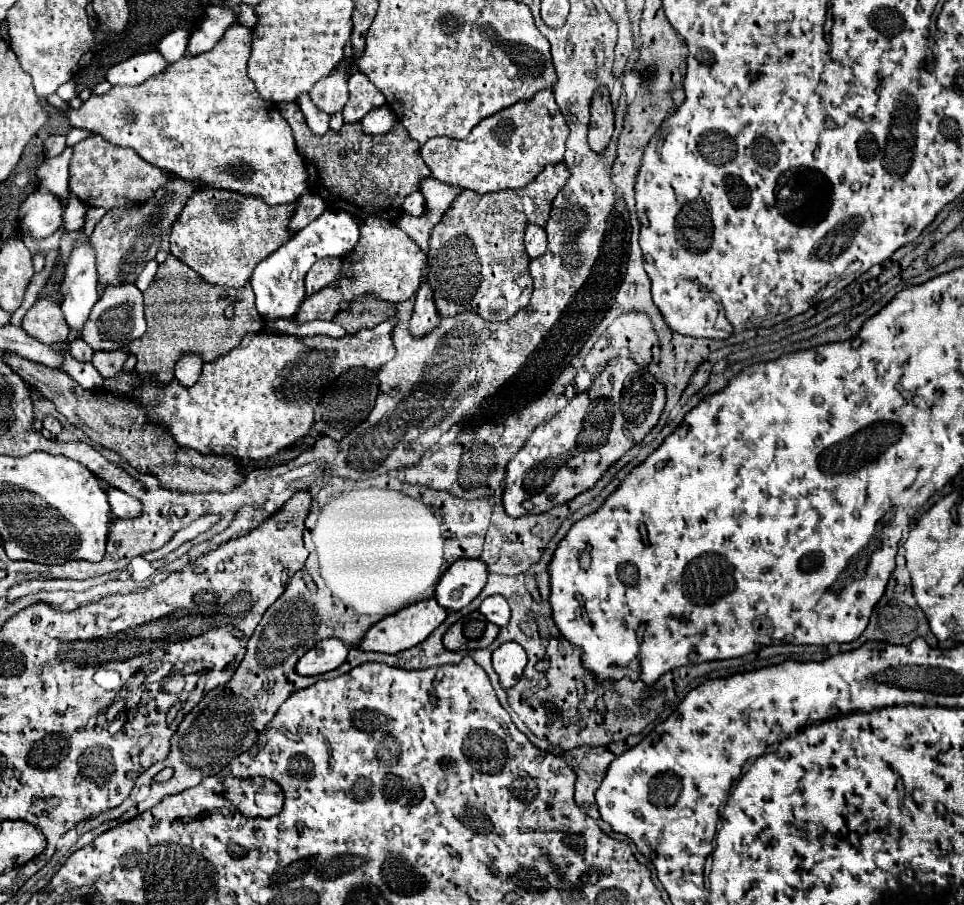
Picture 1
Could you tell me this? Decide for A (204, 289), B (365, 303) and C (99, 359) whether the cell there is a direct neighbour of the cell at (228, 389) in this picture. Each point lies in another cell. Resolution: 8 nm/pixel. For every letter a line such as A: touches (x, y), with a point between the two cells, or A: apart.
A: touches (233, 347)
B: touches (371, 327)
C: touches (116, 376)

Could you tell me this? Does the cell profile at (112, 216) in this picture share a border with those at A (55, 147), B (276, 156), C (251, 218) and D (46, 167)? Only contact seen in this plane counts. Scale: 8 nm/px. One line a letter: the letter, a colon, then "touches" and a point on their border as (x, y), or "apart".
A: apart
B: touches (186, 180)
C: touches (182, 209)
D: apart

